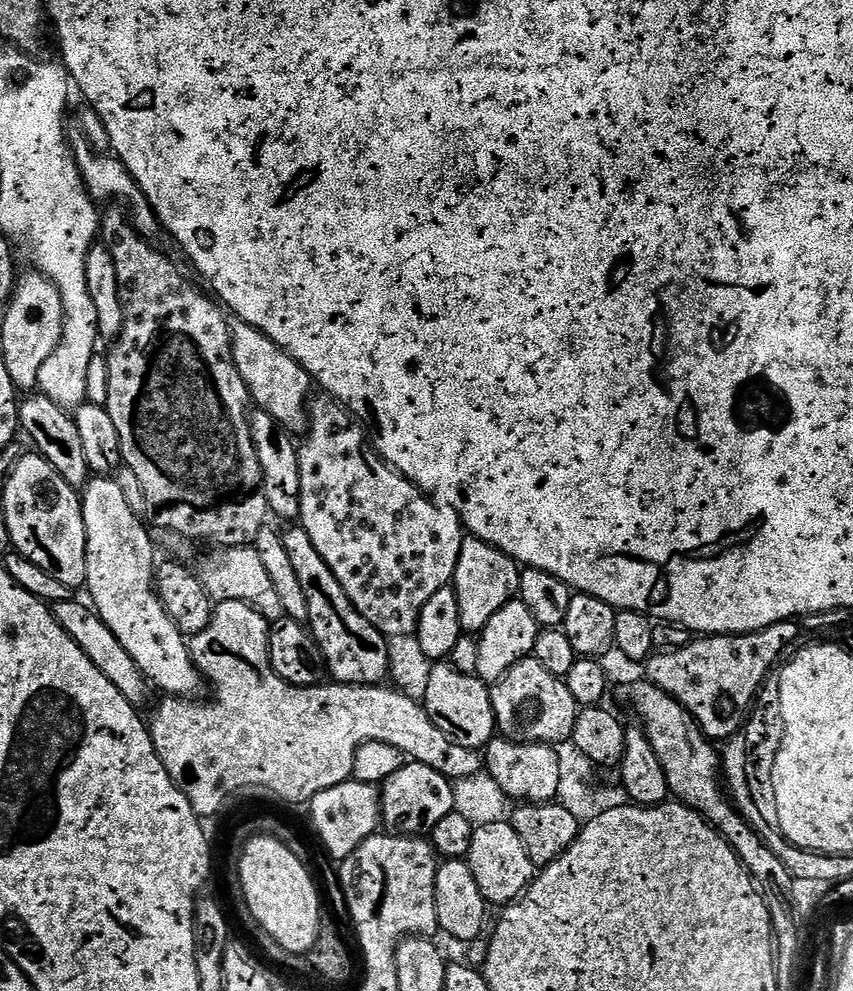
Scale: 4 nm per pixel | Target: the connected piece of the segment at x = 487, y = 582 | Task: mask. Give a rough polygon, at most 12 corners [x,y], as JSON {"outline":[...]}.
{"outline":[[461,539],[450,587],[465,633],[513,599],[521,565]]}

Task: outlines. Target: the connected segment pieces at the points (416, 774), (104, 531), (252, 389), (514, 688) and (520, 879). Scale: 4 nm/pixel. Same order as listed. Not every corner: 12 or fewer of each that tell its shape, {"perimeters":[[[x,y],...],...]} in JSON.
{"perimeters":[[[403,763],[383,781],[381,819],[415,835],[455,811],[453,783]],[[118,481],[82,488],[86,592],[172,698],[202,677],[154,587],[152,540]],[[236,322],[232,360],[259,411],[303,429],[308,371]],[[527,656],[491,687],[499,735],[567,740],[578,705]],[[506,820],[473,829],[466,861],[485,901],[506,906],[536,874]]]}

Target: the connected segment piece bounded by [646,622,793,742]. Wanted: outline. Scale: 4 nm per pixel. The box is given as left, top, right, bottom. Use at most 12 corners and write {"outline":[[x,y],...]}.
{"outline":[[785,622],[647,661],[709,741],[741,731],[791,645]]}

